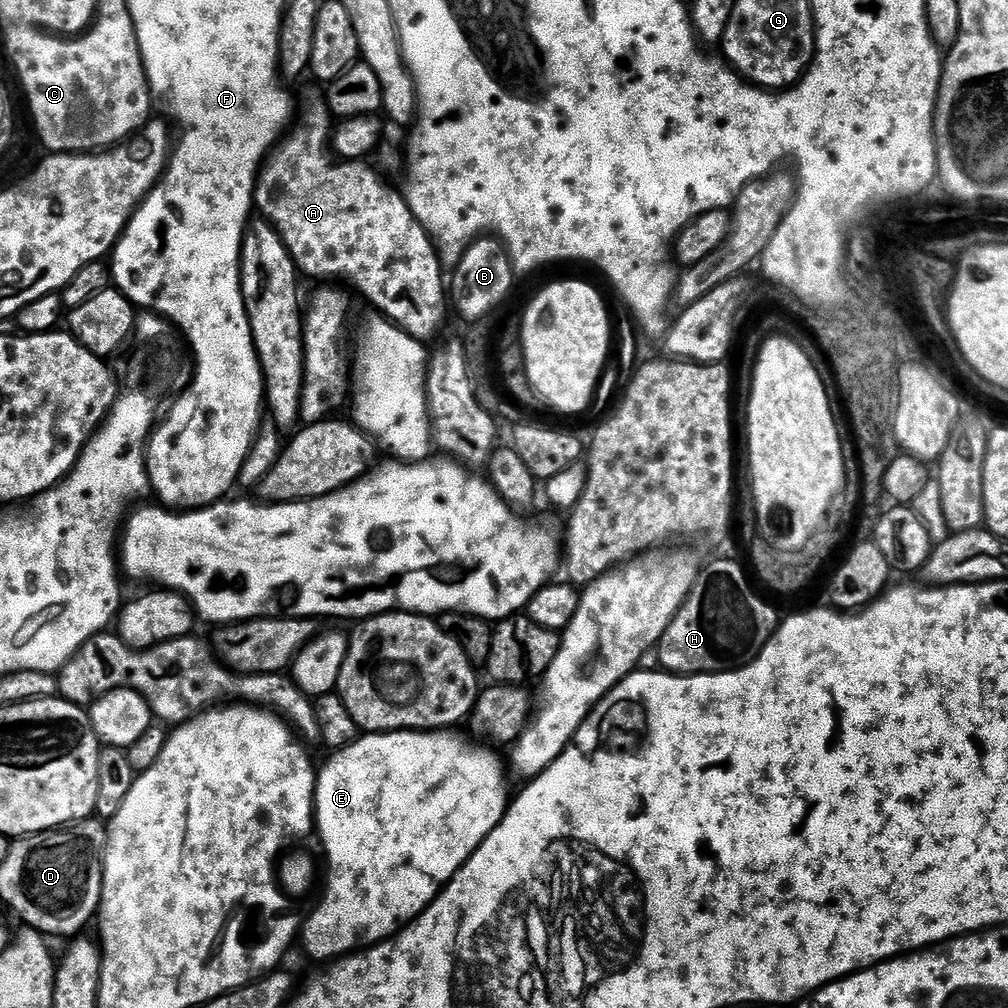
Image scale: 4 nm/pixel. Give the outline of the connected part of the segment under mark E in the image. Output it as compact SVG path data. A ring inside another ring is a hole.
M401 730L399 732L374 732L371 734L364 734L357 738L350 746L333 751L332 756L324 764L324 769L319 769L316 777L316 794L314 797L314 805L318 808L318 818L316 820L316 831L320 833L320 843L322 845L322 852L326 859L330 862L330 887L328 888L328 899L320 905L320 911L315 911L314 914L308 917L308 920L303 924L302 940L304 938L304 948L316 960L324 960L323 962L331 962L339 957L355 953L361 947L360 940L365 940L365 945L371 946L380 943L381 940L387 940L390 936L395 936L397 932L406 924L411 924L417 916L421 916L432 901L440 894L441 888L454 878L454 874L459 868L475 854L478 846L482 846L482 842L492 831L498 826L498 822L502 822L504 811L508 808L510 803L510 795L508 796L508 780L504 777L504 764L491 752L488 748L479 748L476 744L471 744L468 740L463 740L460 736L455 736L455 731L452 730Z

